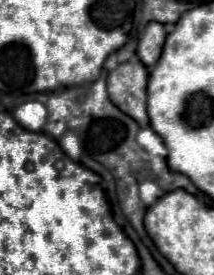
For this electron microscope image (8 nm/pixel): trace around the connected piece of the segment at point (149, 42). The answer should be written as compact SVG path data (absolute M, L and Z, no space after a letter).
M152 21L146 25L146 31L138 43L138 57L146 67L152 67L158 61L164 47L164 39L166 39L166 29L162 23Z

